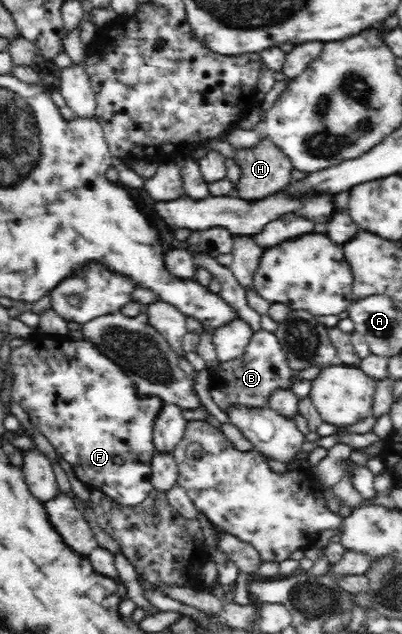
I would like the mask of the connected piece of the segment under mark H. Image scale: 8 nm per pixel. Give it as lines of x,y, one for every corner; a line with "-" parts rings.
261,138
253,148
235,149
233,159
240,167
240,176
235,186
237,195
244,200
260,200
287,189
293,166
289,158
270,140

